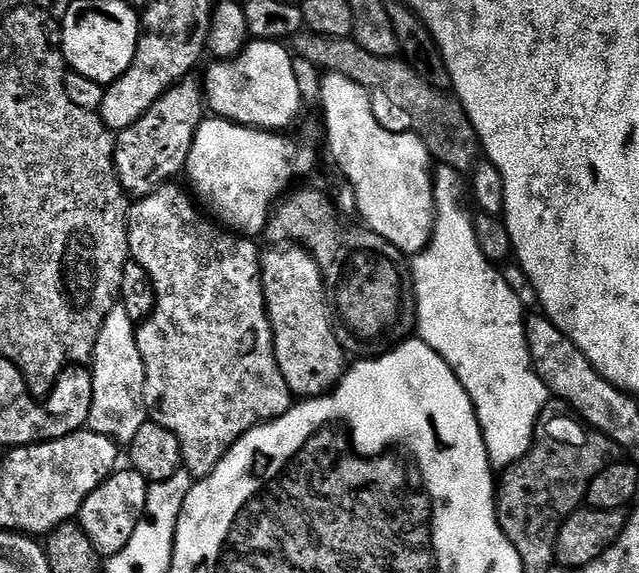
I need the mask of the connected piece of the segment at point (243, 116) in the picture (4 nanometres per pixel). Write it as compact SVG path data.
M251 41L235 58L212 62L205 78L205 103L210 114L230 119L242 127L257 127L276 133L291 129L287 127L294 125L303 107L303 91L295 72L296 60L292 52L283 47L286 46L282 42Z

